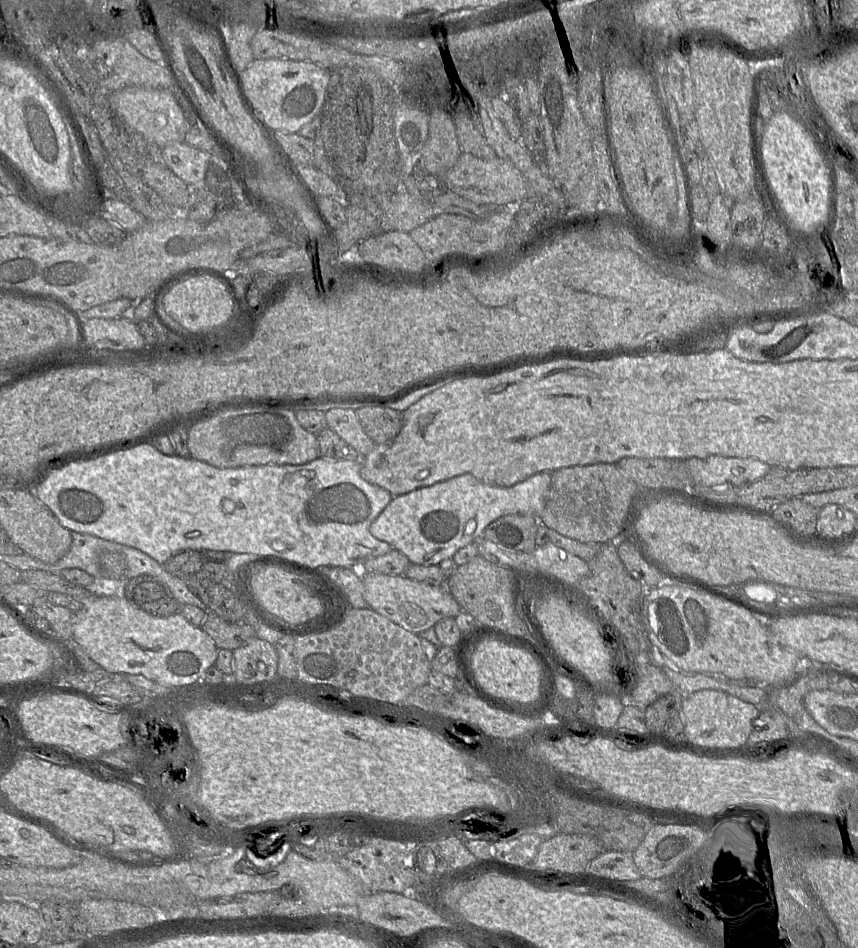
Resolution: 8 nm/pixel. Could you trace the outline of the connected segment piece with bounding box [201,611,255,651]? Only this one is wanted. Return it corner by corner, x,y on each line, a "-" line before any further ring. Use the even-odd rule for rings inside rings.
205,611
206,617
201,626
219,649
235,650
247,640
255,637
254,628
246,622
228,622
214,611

